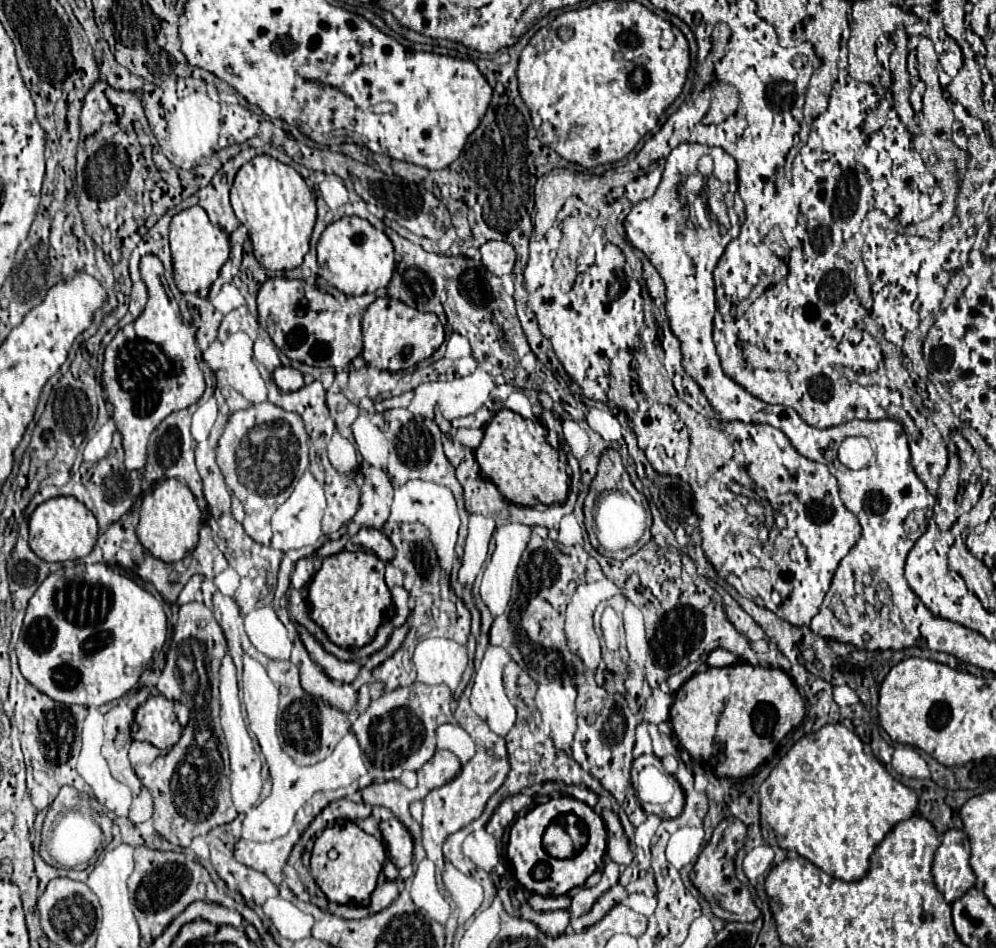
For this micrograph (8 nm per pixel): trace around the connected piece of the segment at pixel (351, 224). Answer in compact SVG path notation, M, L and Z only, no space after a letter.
M341 217L327 225L317 243L317 257L319 275L345 295L363 295L387 287L395 271L393 245L389 237L361 217Z

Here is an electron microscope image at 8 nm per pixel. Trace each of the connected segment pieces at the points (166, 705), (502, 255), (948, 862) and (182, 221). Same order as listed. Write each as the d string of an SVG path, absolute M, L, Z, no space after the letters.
M151 695L135 713L137 741L147 741L157 749L169 749L181 737L183 727L173 713L173 701L163 695Z
M487 241L479 247L483 255L483 265L495 273L495 275L505 275L513 271L515 263L515 249L505 243L505 241Z
M949 829L943 835L931 873L947 903L961 899L975 885L975 873L969 865L969 839L963 831Z
M195 205L179 211L171 219L169 241L171 241L171 257L177 289L183 293L207 293L213 281L217 279L219 269L229 259L229 237L223 233L223 229L215 227L209 221L205 209Z

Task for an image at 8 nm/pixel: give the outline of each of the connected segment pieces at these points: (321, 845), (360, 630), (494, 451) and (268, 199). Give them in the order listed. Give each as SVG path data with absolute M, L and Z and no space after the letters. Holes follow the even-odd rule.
M347 821L345 825L327 827L315 839L315 847L311 853L311 875L331 903L361 905L373 893L385 859L387 859L385 845L379 839L375 839L373 835L367 835L363 829L359 829L353 821ZM331 847L335 847L339 851L339 857L335 861L331 861L327 857Z
M341 551L335 555L329 555L323 559L321 569L315 573L311 585L309 585L309 615L311 619L327 633L327 637L345 649L351 647L363 647L369 641L373 641L377 627L383 623L383 613L391 605L391 593L385 585L385 563L367 551Z
M501 409L487 423L485 437L475 449L475 457L481 465L481 473L495 483L501 495L517 505L551 505L567 499L567 465L559 461L559 453L547 443L547 429L537 423L523 419L511 409Z
M257 155L245 163L231 187L231 205L237 219L249 229L257 261L269 271L287 271L301 265L309 251L315 225L315 201L305 179L271 155Z

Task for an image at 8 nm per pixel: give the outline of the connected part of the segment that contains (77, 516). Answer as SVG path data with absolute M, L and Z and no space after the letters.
M53 497L43 501L29 519L29 547L49 563L73 561L91 553L97 541L97 519L75 497Z

